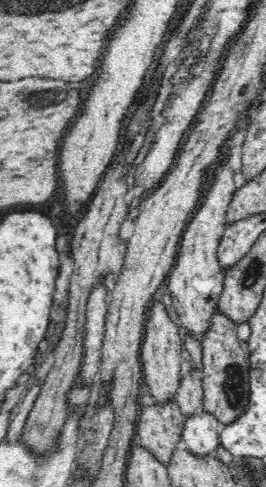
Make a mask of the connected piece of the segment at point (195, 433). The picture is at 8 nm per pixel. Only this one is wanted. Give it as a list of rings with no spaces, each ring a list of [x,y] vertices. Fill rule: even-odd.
[[[204,409],[203,413],[187,415],[183,425],[182,445],[195,455],[214,453],[223,428],[224,424]]]

